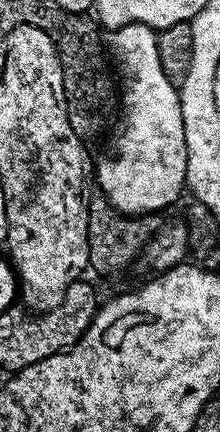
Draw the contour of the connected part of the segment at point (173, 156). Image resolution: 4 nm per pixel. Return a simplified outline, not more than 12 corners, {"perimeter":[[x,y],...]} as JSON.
{"perimeter":[[158,30],[107,37],[121,118],[97,161],[120,213],[153,215],[186,188],[181,94]]}

